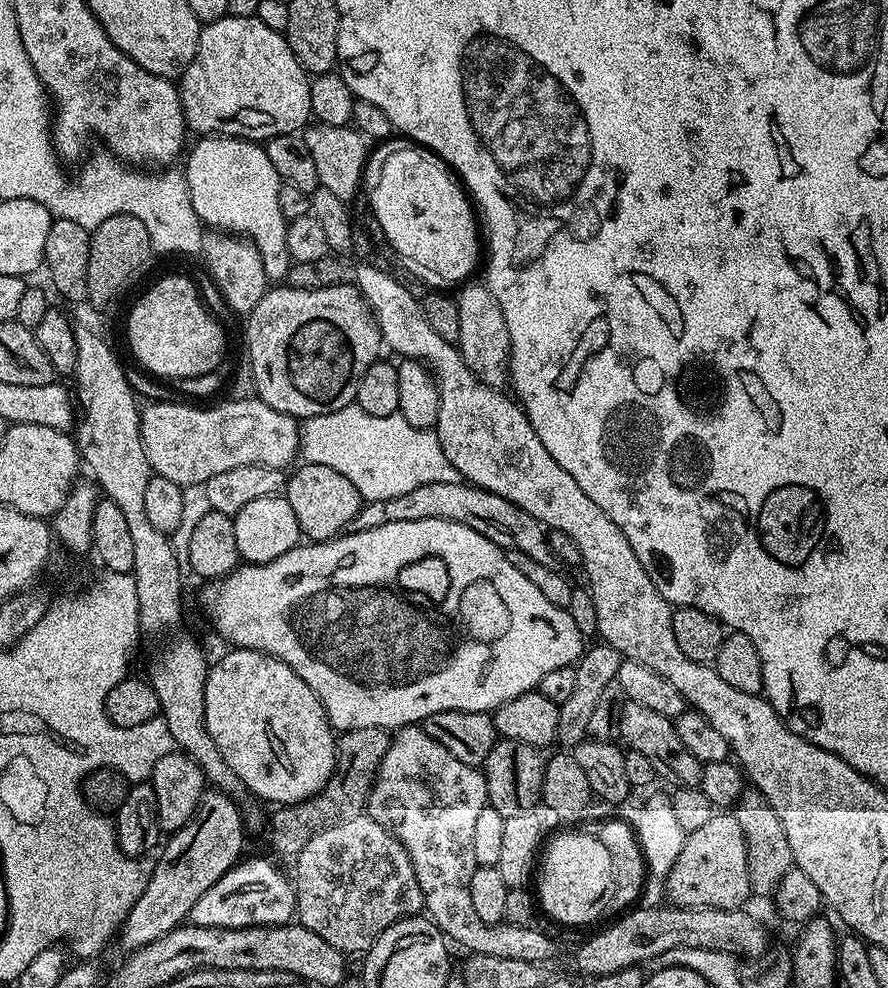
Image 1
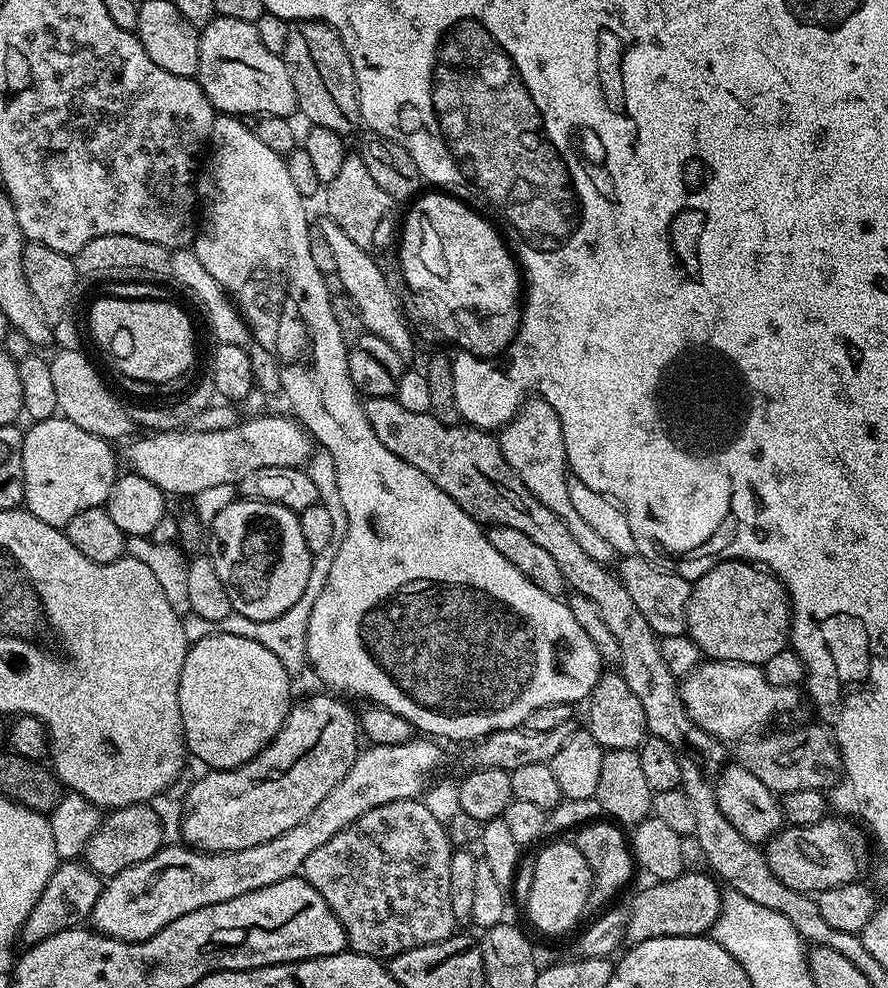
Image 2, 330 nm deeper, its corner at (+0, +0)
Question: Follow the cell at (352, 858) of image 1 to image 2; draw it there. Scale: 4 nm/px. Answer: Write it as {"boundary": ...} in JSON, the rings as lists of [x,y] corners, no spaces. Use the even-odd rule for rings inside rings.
{"boundary":[[[423,799],[399,800],[390,802],[386,806],[378,806],[366,814],[362,814],[362,818],[358,818],[350,826],[346,826],[346,830],[334,834],[334,838],[330,838],[330,842],[318,846],[318,850],[314,850],[314,854],[310,854],[310,858],[306,858],[302,876],[310,886],[314,886],[314,890],[318,890],[318,894],[322,894],[326,906],[336,915],[338,922],[342,922],[342,930],[348,939],[348,948],[363,956],[373,956],[375,960],[387,962],[392,957],[402,954],[402,950],[414,950],[418,946],[442,942],[457,931],[458,925],[454,918],[454,910],[450,910],[450,858],[453,851],[454,845],[448,839],[446,824],[430,814]]]}

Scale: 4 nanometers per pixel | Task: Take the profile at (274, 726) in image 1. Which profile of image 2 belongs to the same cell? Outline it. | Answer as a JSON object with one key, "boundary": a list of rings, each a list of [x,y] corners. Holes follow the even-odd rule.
{"boundary":[[[217,633],[193,643],[178,682],[187,751],[212,770],[241,768],[282,730],[294,707],[292,680],[282,662],[250,638]]]}

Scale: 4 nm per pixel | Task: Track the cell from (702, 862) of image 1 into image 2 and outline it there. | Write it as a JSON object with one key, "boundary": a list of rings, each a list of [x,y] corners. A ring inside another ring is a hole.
{"boundary":[[[832,819],[814,822],[814,826],[785,826],[763,849],[770,870],[774,870],[776,877],[790,890],[815,894],[834,886],[855,884],[861,879],[864,855],[868,852],[864,845],[865,833],[860,833],[848,820]]]}

